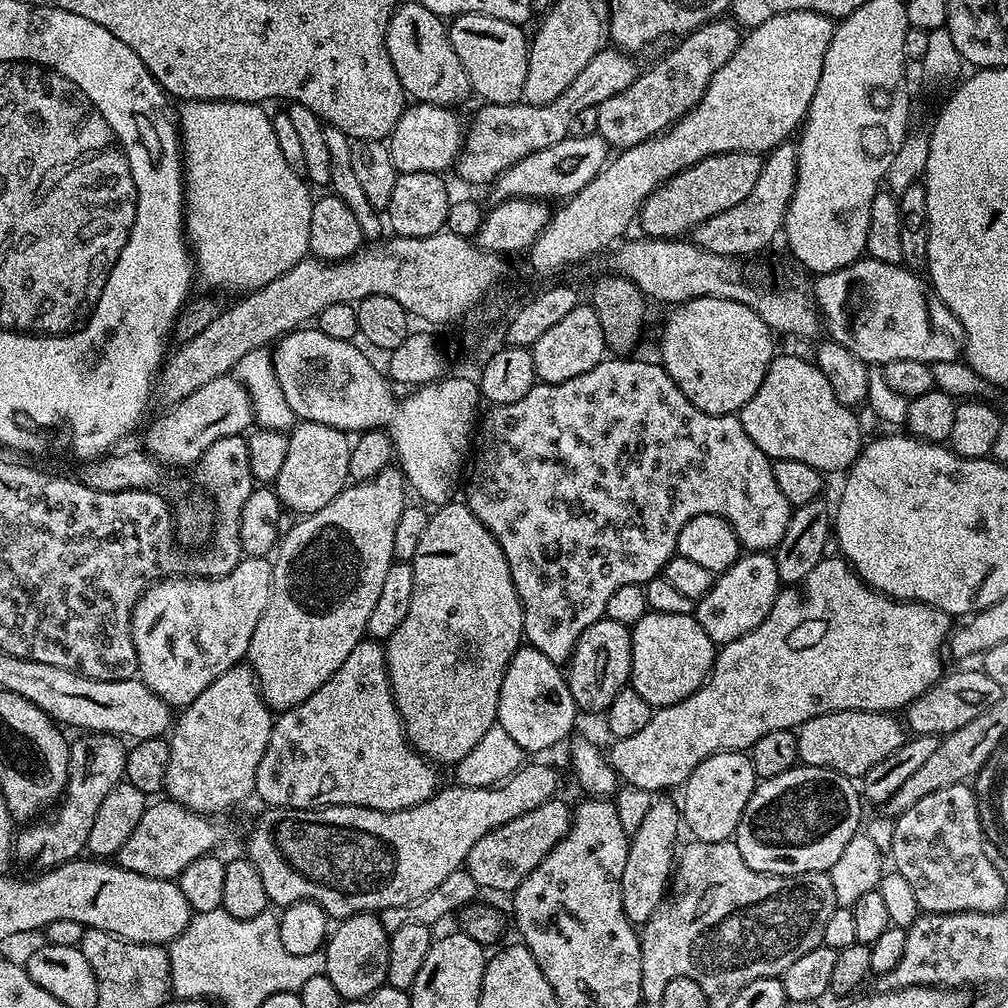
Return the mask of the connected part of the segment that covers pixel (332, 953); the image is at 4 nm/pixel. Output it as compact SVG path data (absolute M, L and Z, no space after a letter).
M360 912L357 916L346 916L331 929L322 949L324 953L323 976L330 978L334 990L338 990L341 1001L361 1000L387 985L386 965L390 963L390 933L382 926L379 915Z

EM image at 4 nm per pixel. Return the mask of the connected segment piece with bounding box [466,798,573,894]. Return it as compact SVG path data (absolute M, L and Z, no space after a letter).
M553 798L542 806L490 830L486 838L478 838L468 854L466 870L470 878L474 878L477 889L489 888L492 892L505 892L511 894L515 892L517 886L562 842L562 838L570 830L572 825L573 809L567 808L560 801L560 798Z

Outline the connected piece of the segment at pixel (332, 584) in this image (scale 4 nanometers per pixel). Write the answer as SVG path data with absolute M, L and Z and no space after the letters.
M390 466L370 480L349 483L330 506L322 506L322 510L297 519L300 521L279 537L272 560L270 598L266 610L262 610L262 618L258 618L258 626L254 626L246 657L259 683L260 695L269 708L293 708L310 698L346 662L350 650L365 639L370 610L378 602L386 570L394 563L394 526L398 526L398 518L406 507L404 492L403 472L399 467Z

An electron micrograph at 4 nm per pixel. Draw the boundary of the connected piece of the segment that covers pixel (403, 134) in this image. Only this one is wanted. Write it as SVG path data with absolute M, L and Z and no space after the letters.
M413 103L405 107L386 143L397 173L435 172L444 174L455 165L464 142L465 125L451 107L442 104Z

